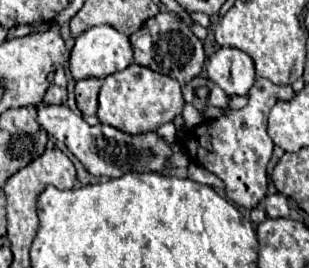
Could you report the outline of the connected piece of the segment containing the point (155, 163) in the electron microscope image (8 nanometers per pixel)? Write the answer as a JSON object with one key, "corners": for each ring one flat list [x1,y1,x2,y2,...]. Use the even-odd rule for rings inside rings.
{"corners":[[38,104,36,106,36,120,56,140,64,142,66,148,84,164,84,168,92,176,108,176,118,178,128,172,164,172,168,170,166,158,170,156,170,144,164,142,154,132,130,136,120,130,112,130,112,126,88,126,84,118,76,116,66,104]]}

